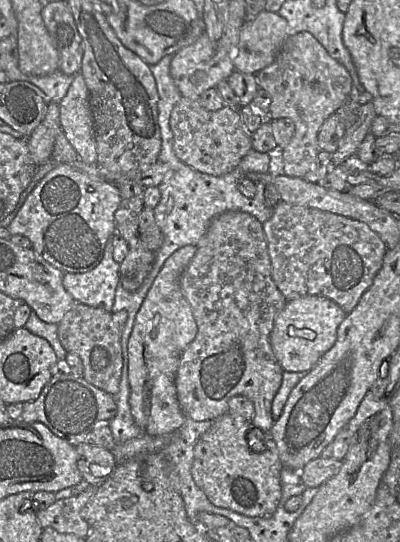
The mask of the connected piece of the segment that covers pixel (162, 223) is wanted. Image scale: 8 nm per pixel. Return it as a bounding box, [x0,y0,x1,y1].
[109,54,277,443]

